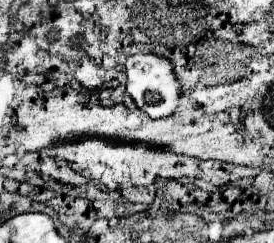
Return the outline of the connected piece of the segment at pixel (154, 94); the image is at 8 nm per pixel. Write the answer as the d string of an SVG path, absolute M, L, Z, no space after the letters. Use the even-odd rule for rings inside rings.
M134 54L126 58L126 92L134 98L136 106L146 112L150 118L166 118L172 116L174 110L178 108L180 100L182 100L182 90L180 90L180 82L174 74L174 66L168 58L158 56L158 54Z

